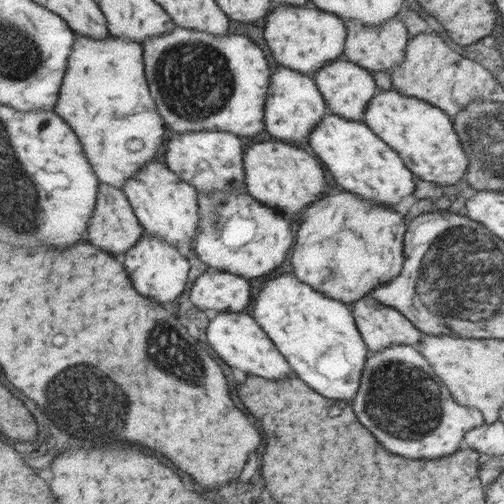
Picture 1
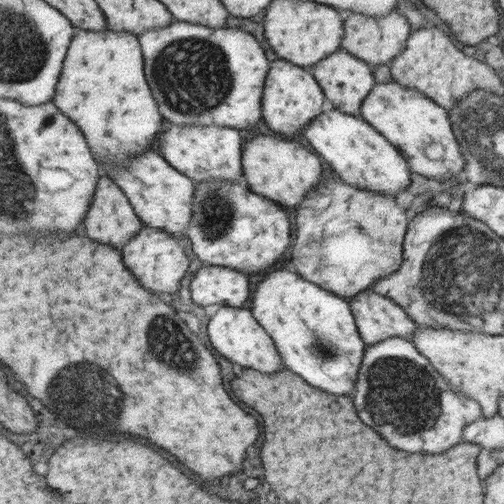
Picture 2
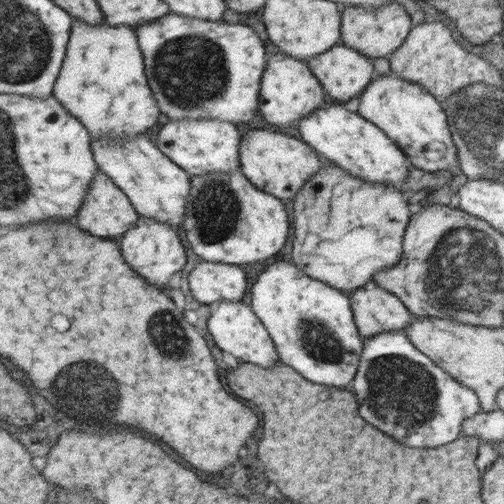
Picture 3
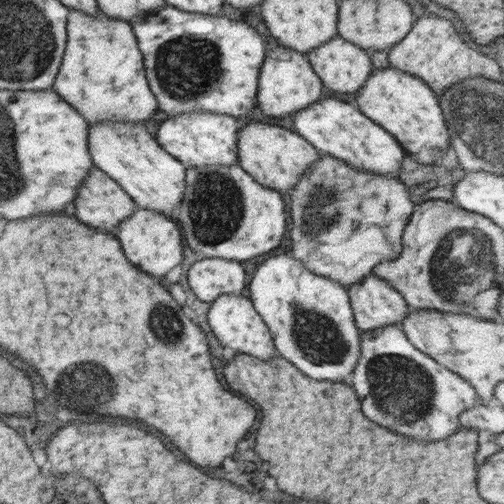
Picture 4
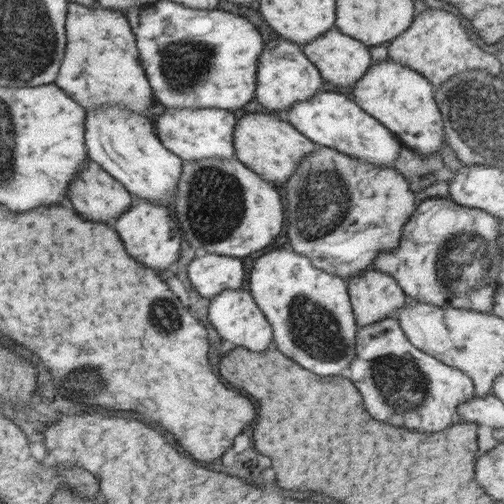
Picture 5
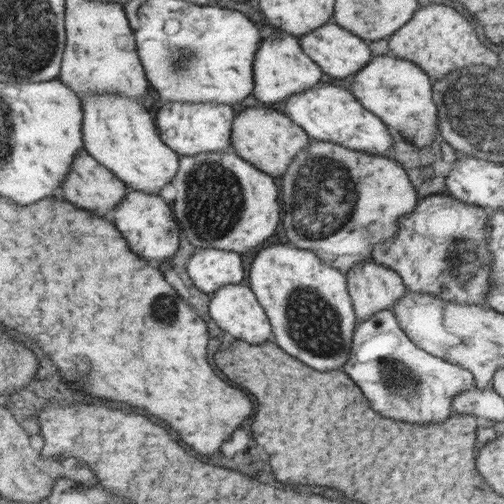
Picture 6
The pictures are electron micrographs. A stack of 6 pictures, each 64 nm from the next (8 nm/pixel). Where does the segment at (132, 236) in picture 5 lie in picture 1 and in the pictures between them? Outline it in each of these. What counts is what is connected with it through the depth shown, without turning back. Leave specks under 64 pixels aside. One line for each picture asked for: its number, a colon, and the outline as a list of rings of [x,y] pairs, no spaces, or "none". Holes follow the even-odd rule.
1: [[[143,232],[139,242],[131,250],[127,250],[125,256],[127,258],[123,260],[123,266],[127,268],[127,272],[131,272],[131,284],[135,284],[135,288],[139,288],[137,294],[151,298],[153,302],[165,306],[167,302],[173,302],[183,292],[189,264],[185,258],[179,256],[179,252],[175,250],[173,244],[163,242],[155,236],[147,236]]]
2: [[[143,226],[141,232],[123,246],[121,256],[123,264],[127,264],[131,272],[135,272],[135,280],[153,294],[173,294],[179,288],[177,280],[183,278],[189,264],[187,256],[183,254],[181,246],[177,246],[175,238],[163,232],[161,228],[151,228],[151,226]]]
3: [[[139,216],[135,228],[131,228],[121,236],[123,244],[119,244],[119,248],[123,248],[123,256],[127,256],[127,264],[131,264],[131,270],[135,270],[141,278],[145,278],[145,282],[153,286],[165,286],[169,278],[183,268],[185,252],[175,232],[177,230],[171,230],[169,224],[161,224],[157,220]]]
4: [[[137,208],[131,218],[119,224],[117,240],[119,244],[123,244],[123,252],[127,252],[127,260],[131,260],[131,264],[135,264],[139,270],[155,278],[165,276],[173,266],[177,266],[183,260],[181,236],[177,226],[169,222],[161,212],[155,212],[155,210]]]

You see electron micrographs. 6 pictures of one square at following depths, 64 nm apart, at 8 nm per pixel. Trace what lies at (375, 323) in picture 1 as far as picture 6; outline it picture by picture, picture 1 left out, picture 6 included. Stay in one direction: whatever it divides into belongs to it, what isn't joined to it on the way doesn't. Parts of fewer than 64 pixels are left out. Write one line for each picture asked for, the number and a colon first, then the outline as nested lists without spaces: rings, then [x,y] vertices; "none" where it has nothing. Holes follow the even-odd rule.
2: [[[365,288],[357,296],[349,298],[349,304],[365,346],[373,346],[393,336],[411,340],[417,332],[417,324],[401,306],[395,304],[395,300],[389,300],[371,288]]]
3: [[[373,280],[351,292],[349,300],[363,338],[373,338],[383,332],[403,332],[407,324],[413,324],[413,314],[407,306]]]
4: [[[367,276],[359,284],[347,286],[353,318],[359,332],[373,332],[385,324],[401,324],[409,316],[405,298],[379,276]]]
5: [[[361,270],[361,274],[347,280],[347,290],[357,328],[377,324],[383,318],[397,318],[397,310],[407,302],[403,288],[387,272]]]
6: [[[371,260],[359,262],[345,276],[357,322],[365,322],[381,310],[391,310],[407,292],[395,270]]]

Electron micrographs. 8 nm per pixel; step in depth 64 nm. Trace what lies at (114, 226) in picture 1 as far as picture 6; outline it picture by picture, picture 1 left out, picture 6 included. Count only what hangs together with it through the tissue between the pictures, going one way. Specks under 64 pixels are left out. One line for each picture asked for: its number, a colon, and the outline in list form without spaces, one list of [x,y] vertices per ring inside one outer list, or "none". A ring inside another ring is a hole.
2: [[[99,176],[99,184],[95,184],[95,196],[87,210],[87,228],[85,234],[91,236],[91,240],[99,244],[109,244],[113,248],[125,246],[131,238],[135,238],[143,228],[143,222],[135,214],[129,198],[115,186],[115,182],[109,176]]]
3: [[[99,172],[95,180],[91,180],[91,188],[87,190],[85,196],[87,196],[87,204],[81,204],[81,210],[77,214],[77,226],[83,228],[85,232],[91,232],[91,236],[113,240],[115,236],[123,236],[131,228],[135,228],[139,214],[135,212],[127,194],[119,190],[119,186],[115,186],[115,182],[111,182],[107,174]]]
4: [[[95,164],[81,186],[79,204],[75,204],[75,216],[99,232],[111,232],[137,210],[137,204],[131,200],[131,196],[127,196],[127,192],[123,192]]]
5: [[[87,158],[85,166],[75,174],[73,182],[75,182],[75,188],[71,188],[69,202],[73,204],[75,212],[79,212],[79,216],[83,216],[83,220],[93,220],[93,222],[113,220],[115,222],[115,220],[119,220],[119,216],[123,212],[127,212],[135,204],[135,198],[131,196],[131,192],[123,190],[123,186],[91,158]]]
6: [[[85,148],[79,152],[79,156],[75,156],[71,172],[67,174],[67,178],[63,182],[67,182],[61,188],[63,198],[71,200],[71,204],[79,204],[79,208],[83,208],[83,210],[87,210],[87,212],[91,212],[95,216],[105,216],[109,210],[115,212],[115,208],[127,196],[127,186],[123,186],[123,182],[109,168],[105,168],[93,156],[89,156],[85,152]]]

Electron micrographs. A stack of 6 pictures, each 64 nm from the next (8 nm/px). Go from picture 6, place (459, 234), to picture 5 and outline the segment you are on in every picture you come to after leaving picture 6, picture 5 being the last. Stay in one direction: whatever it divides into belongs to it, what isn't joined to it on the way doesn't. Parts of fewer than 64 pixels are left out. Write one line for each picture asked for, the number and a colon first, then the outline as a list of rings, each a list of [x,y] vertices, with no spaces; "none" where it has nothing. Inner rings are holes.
5: [[[427,198],[423,202],[419,202],[419,208],[417,212],[413,214],[413,218],[407,222],[405,230],[403,230],[403,242],[399,244],[397,250],[393,252],[381,252],[375,260],[375,268],[377,272],[387,272],[389,276],[393,276],[399,284],[399,288],[403,288],[405,296],[411,298],[411,300],[417,300],[417,302],[425,302],[425,304],[433,304],[433,306],[439,306],[439,308],[465,308],[465,310],[473,310],[473,312],[491,312],[493,310],[493,304],[495,304],[495,292],[497,292],[497,282],[499,282],[499,266],[501,266],[501,250],[497,248],[497,240],[499,240],[499,220],[495,216],[489,216],[487,212],[483,210],[477,210],[477,208],[463,208],[459,206],[457,202],[453,202],[451,198]]]

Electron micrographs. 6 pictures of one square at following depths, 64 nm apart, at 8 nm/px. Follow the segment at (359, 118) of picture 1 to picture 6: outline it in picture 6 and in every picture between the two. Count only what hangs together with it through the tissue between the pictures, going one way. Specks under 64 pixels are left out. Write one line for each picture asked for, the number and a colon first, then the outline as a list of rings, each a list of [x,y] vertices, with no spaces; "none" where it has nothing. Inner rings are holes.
2: [[[335,52],[333,56],[327,56],[319,64],[315,64],[315,68],[309,72],[313,74],[313,78],[317,78],[319,86],[323,88],[325,100],[333,106],[333,110],[347,116],[359,116],[359,108],[363,108],[363,102],[375,88],[369,66],[363,64],[359,58],[353,58],[351,54],[345,54],[345,52]]]
3: [[[343,44],[333,46],[331,52],[323,52],[307,64],[335,104],[347,104],[349,100],[363,96],[373,76],[369,60]]]
4: [[[341,38],[311,50],[305,58],[315,68],[315,74],[319,74],[319,82],[323,82],[333,96],[345,100],[353,98],[355,92],[363,88],[371,72],[365,52]]]
5: [[[327,30],[327,34],[317,36],[311,44],[301,48],[303,54],[319,68],[319,74],[323,76],[323,82],[329,82],[331,86],[337,88],[355,88],[355,84],[359,84],[359,80],[365,76],[365,72],[369,70],[369,52],[363,44],[359,44],[355,38],[335,30]]]
6: [[[327,22],[325,26],[301,36],[299,46],[303,48],[303,54],[307,54],[307,58],[311,58],[311,62],[319,64],[319,70],[323,70],[323,74],[327,74],[329,78],[335,78],[335,80],[345,80],[347,76],[355,76],[357,72],[361,72],[367,66],[367,60],[369,60],[367,44],[363,44],[363,40],[359,36],[351,34],[349,30],[345,30],[343,26],[337,26],[333,22]]]

